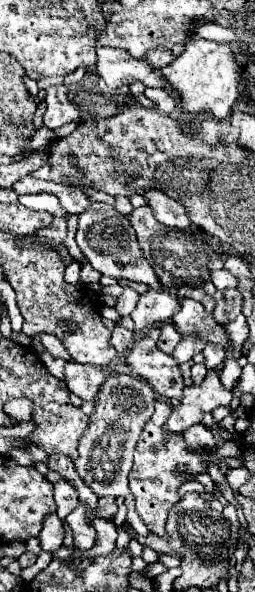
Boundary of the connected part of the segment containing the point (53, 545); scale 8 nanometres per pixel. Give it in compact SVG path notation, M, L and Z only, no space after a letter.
M56 513L44 517L44 527L42 527L38 539L40 539L42 551L56 553L56 551L62 547L62 539L64 539L64 525L60 523L60 519L58 519Z

